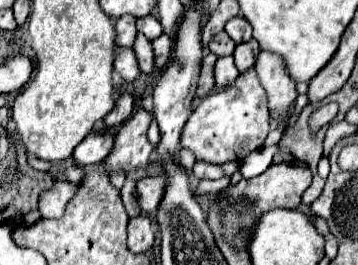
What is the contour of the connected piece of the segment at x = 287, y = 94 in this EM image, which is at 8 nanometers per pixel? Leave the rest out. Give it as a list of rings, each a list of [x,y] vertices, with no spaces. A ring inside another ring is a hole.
[[[260,52],[258,60],[254,64],[254,70],[258,74],[262,88],[268,94],[270,116],[288,118],[288,110],[294,104],[298,92],[296,92],[292,78],[288,78],[288,74],[284,74],[284,62],[280,62],[280,58],[276,58],[276,54]]]

